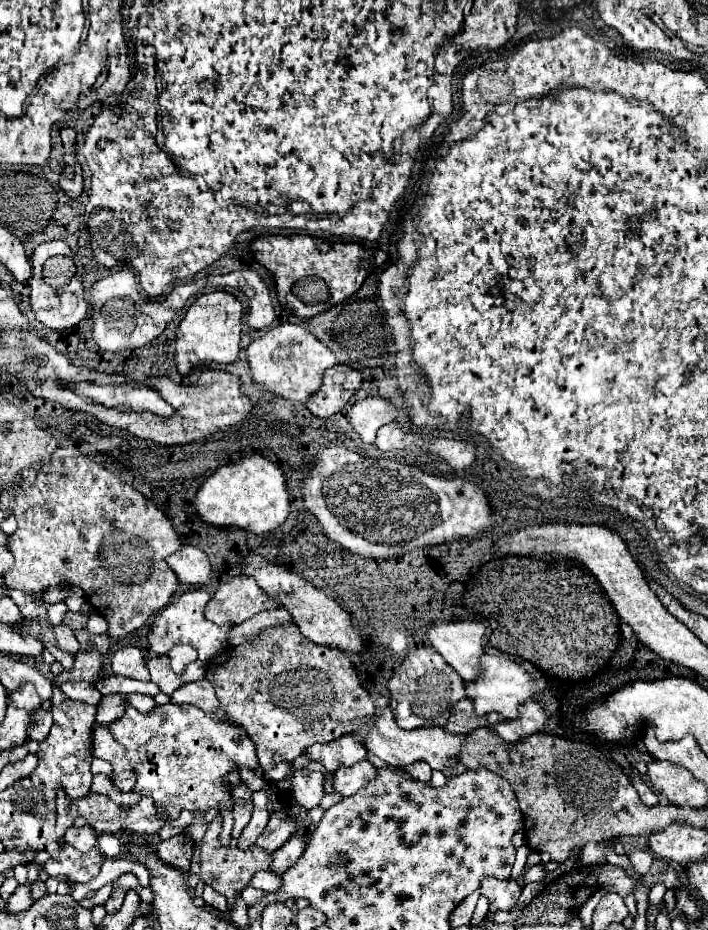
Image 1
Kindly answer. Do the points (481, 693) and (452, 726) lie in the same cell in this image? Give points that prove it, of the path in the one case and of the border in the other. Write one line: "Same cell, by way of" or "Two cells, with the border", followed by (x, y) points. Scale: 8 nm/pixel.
Two cells, with the border (466, 698), (472, 699), (475, 713), (478, 716), (485, 716), (486, 714), (497, 712), (501, 713), (501, 715), (504, 715), (506, 717), (506, 720)

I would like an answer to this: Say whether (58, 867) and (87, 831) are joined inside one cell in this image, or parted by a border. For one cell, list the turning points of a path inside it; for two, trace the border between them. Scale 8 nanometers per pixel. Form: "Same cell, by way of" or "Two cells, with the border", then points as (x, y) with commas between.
Two cells, with the border (66, 842), (68, 842), (69, 845), (72, 845), (75, 849), (82, 851), (83, 853), (86, 853), (87, 851), (93, 849), (93, 847), (98, 846)

